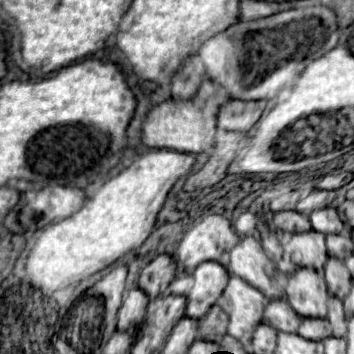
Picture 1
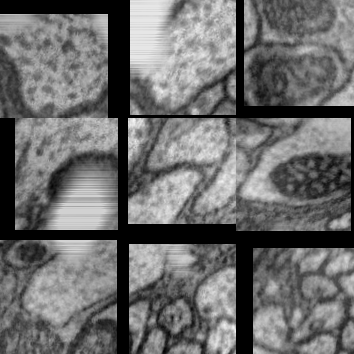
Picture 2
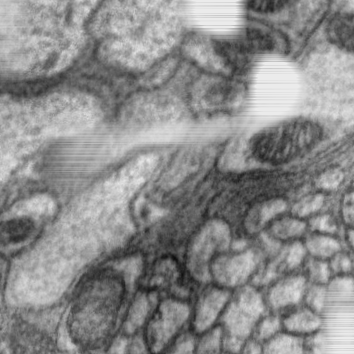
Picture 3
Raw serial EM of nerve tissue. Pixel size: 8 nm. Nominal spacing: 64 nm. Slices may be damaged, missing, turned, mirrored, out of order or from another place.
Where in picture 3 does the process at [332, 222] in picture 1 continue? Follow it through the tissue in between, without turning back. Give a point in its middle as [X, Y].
[321, 222]

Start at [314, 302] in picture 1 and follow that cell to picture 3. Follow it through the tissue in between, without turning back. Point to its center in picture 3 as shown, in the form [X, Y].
[289, 292]

